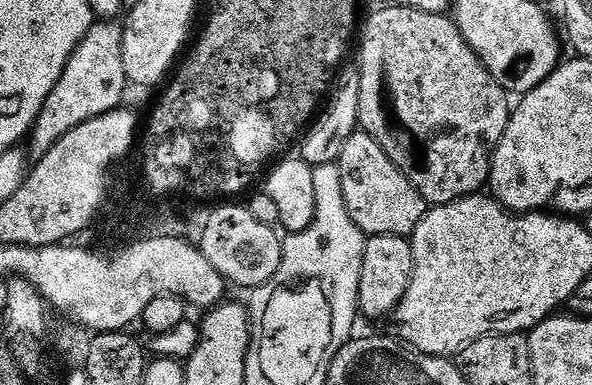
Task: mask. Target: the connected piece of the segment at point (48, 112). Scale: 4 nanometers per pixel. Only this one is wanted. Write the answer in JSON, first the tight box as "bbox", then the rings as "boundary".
{"bbox":[29,22,129,160],"boundary":[[[115,22],[96,23],[75,47],[57,86],[50,92],[30,133],[29,154],[32,159],[38,160],[47,154],[69,130],[122,105],[129,81],[121,53],[123,28],[117,25]]]}

